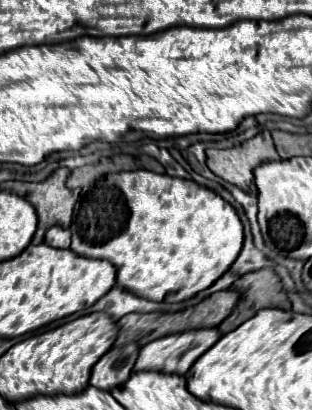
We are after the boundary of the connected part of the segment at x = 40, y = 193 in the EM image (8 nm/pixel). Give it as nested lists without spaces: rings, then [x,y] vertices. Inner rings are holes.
[[[59,167],[42,183],[34,183],[32,191],[26,199],[34,206],[38,213],[38,226],[31,243],[39,245],[44,241],[46,229],[52,225],[69,228],[72,220],[76,198],[72,190],[66,187],[68,168]]]

